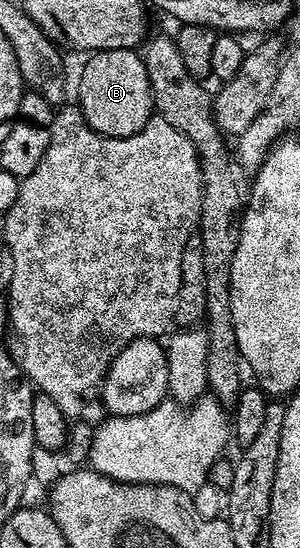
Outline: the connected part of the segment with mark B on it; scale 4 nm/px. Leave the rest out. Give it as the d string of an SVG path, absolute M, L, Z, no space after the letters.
M131 49L103 50L90 58L93 59L86 64L77 86L76 101L81 114L89 127L103 136L135 136L155 114L144 57Z

